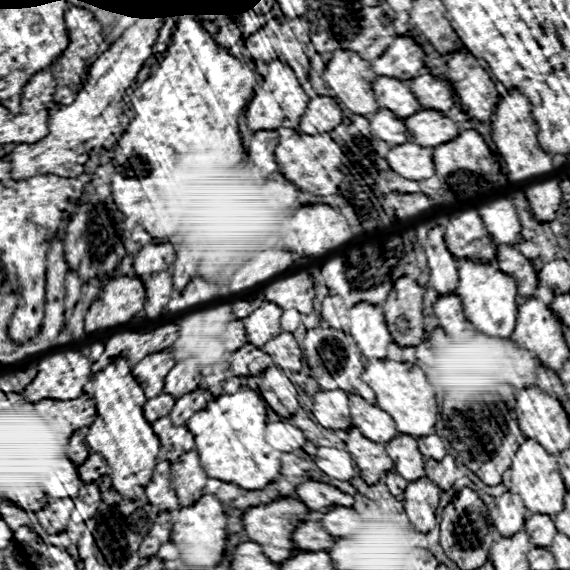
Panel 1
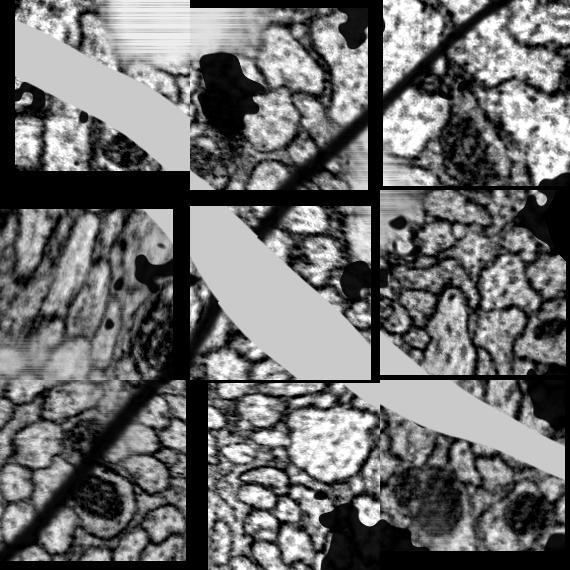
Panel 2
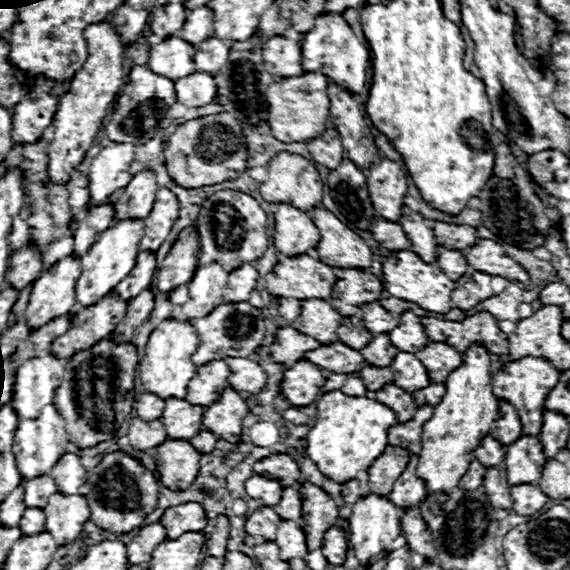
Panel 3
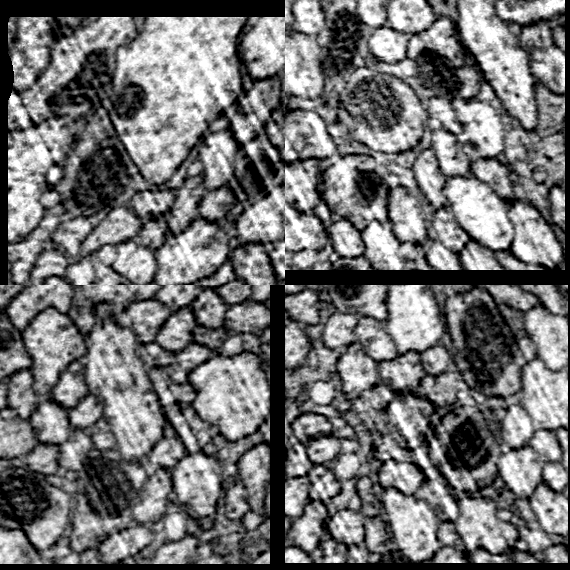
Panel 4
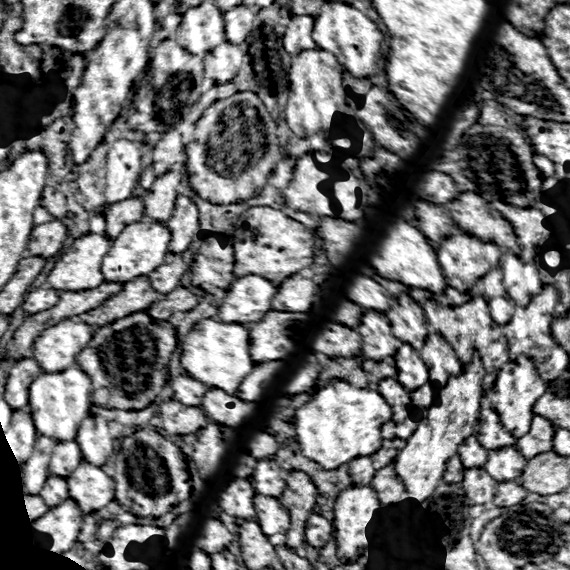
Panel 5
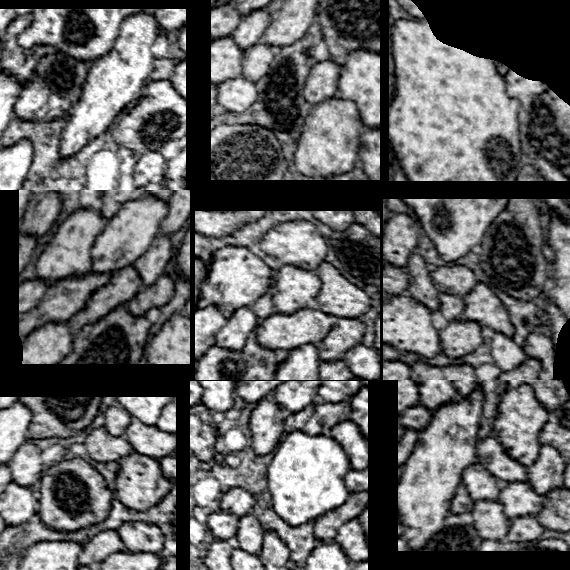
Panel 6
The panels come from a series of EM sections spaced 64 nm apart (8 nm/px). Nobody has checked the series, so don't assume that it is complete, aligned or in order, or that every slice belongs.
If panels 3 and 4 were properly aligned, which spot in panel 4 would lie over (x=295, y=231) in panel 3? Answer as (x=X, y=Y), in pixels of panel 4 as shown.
(x=298, y=180)

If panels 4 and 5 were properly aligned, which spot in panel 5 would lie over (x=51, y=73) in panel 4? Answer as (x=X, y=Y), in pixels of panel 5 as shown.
(x=546, y=71)

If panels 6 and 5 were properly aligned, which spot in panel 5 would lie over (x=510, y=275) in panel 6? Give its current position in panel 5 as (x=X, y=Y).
(x=502, y=186)

